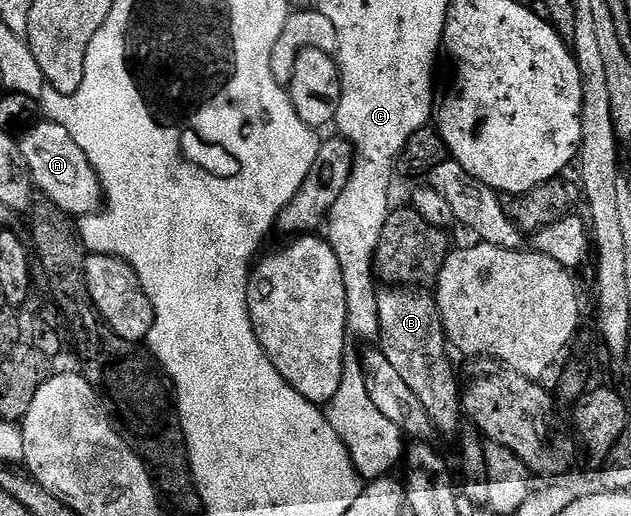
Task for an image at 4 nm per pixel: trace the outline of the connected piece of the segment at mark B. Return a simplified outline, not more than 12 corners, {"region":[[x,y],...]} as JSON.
{"region":[[378,290],[379,350],[438,432],[463,423],[463,387],[436,298]]}

